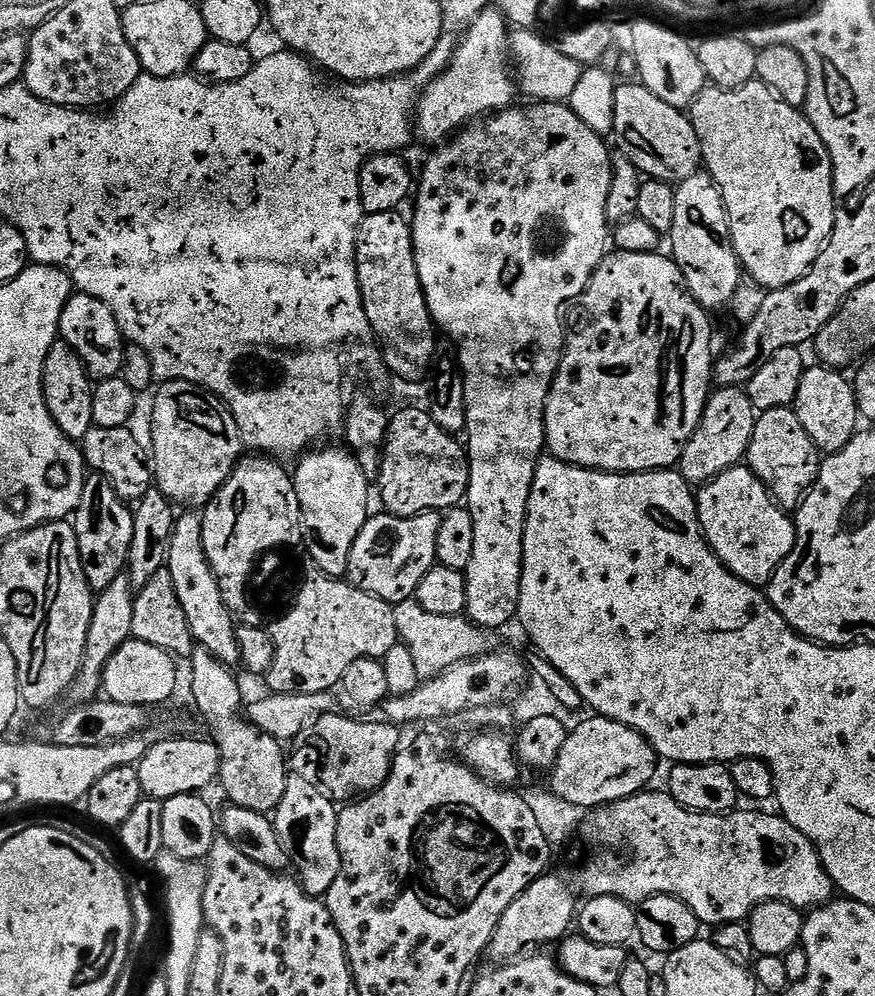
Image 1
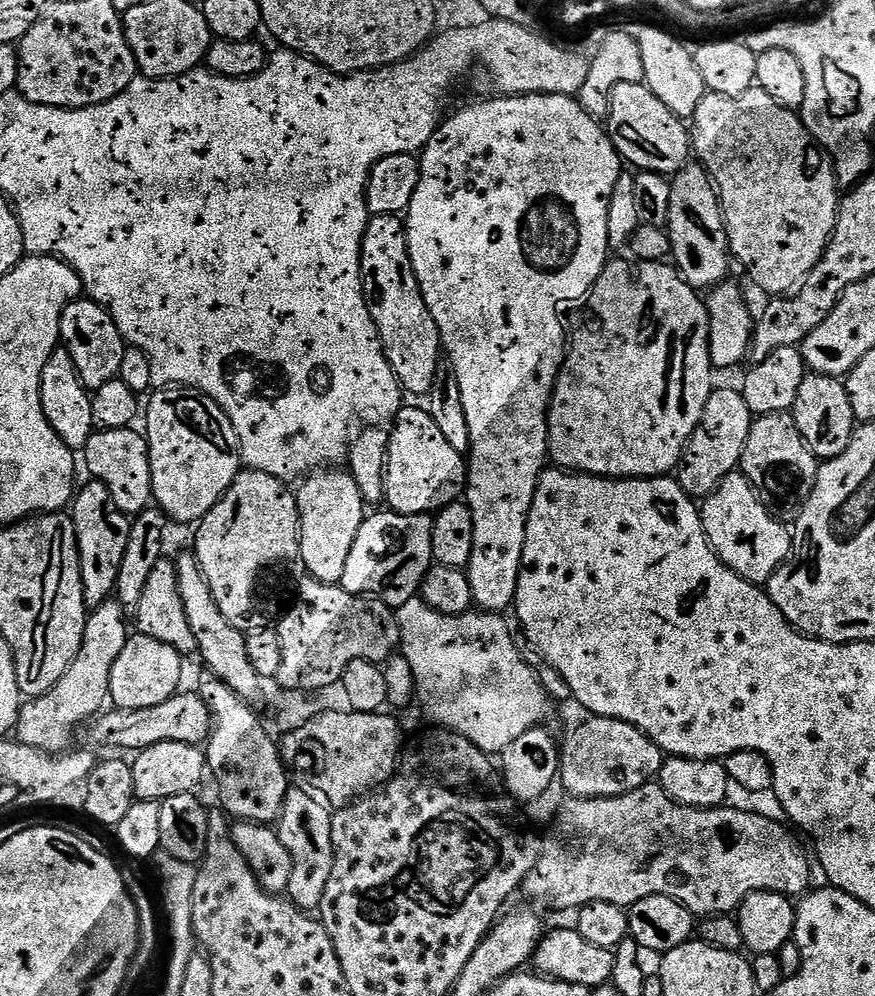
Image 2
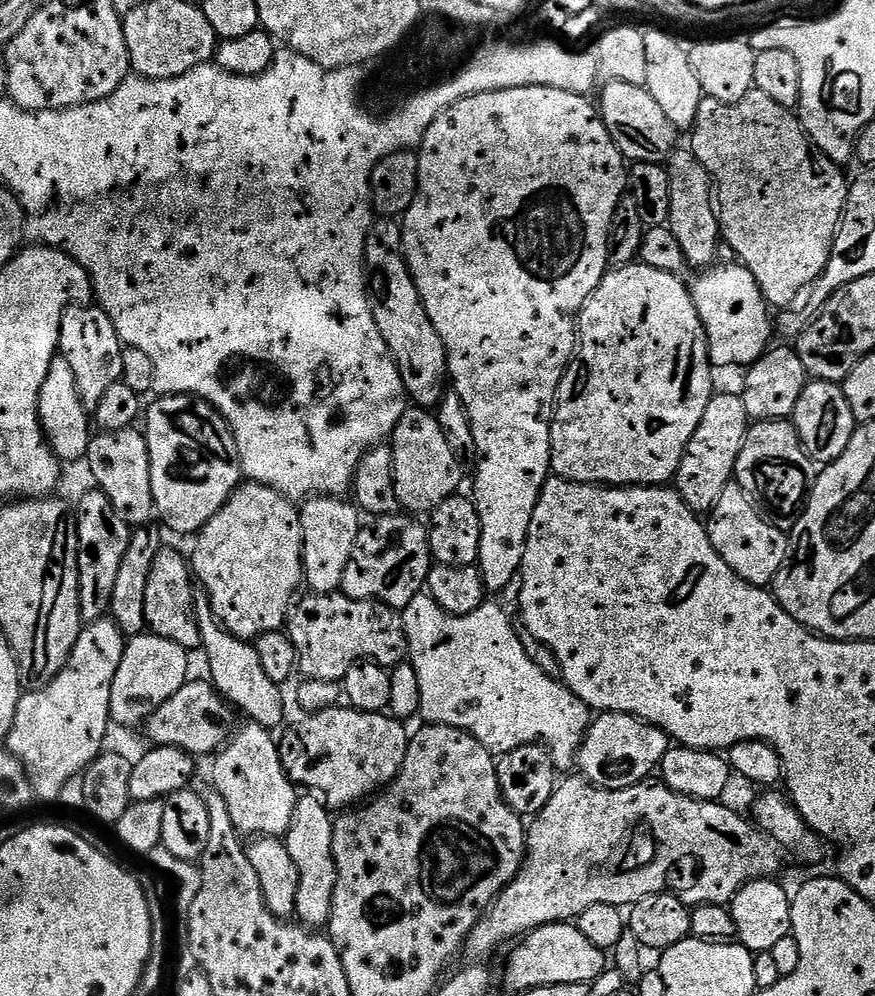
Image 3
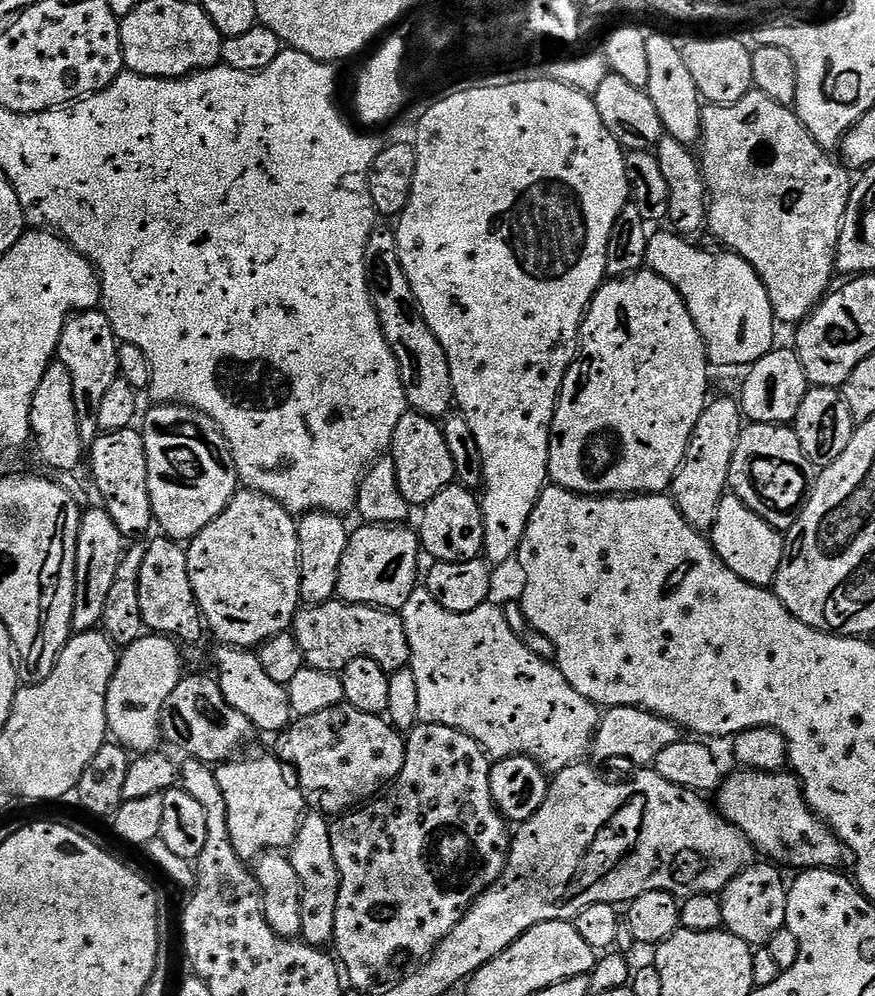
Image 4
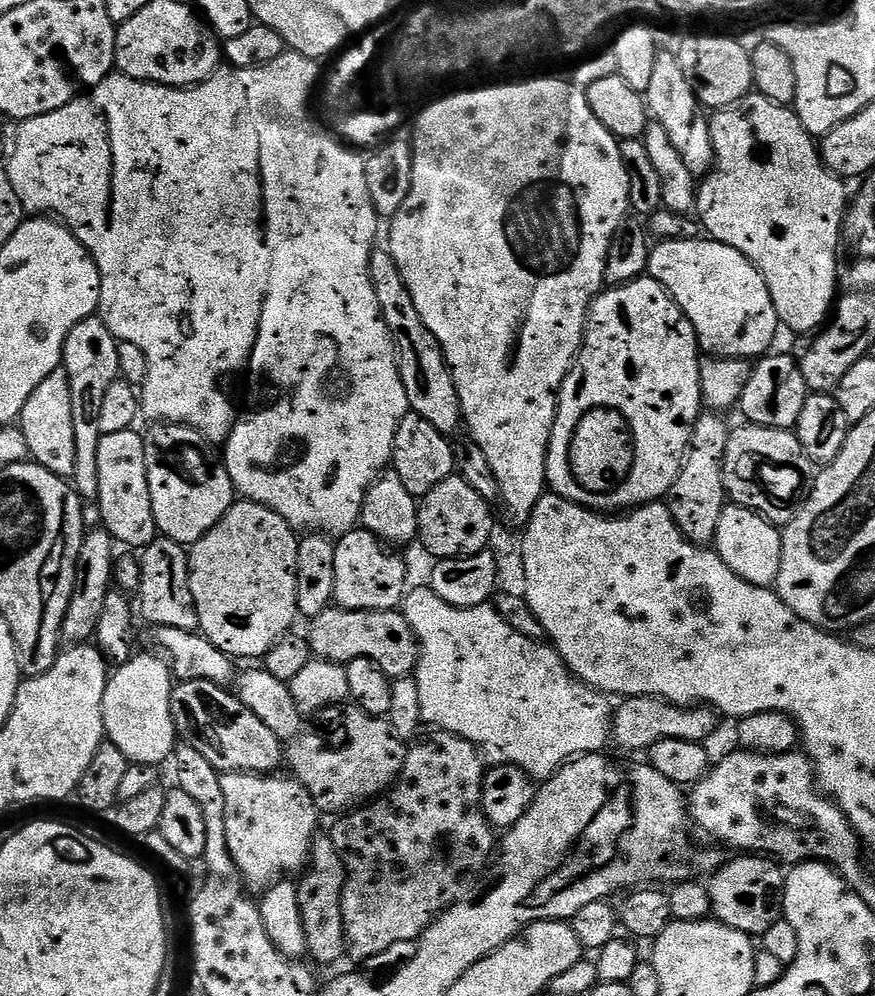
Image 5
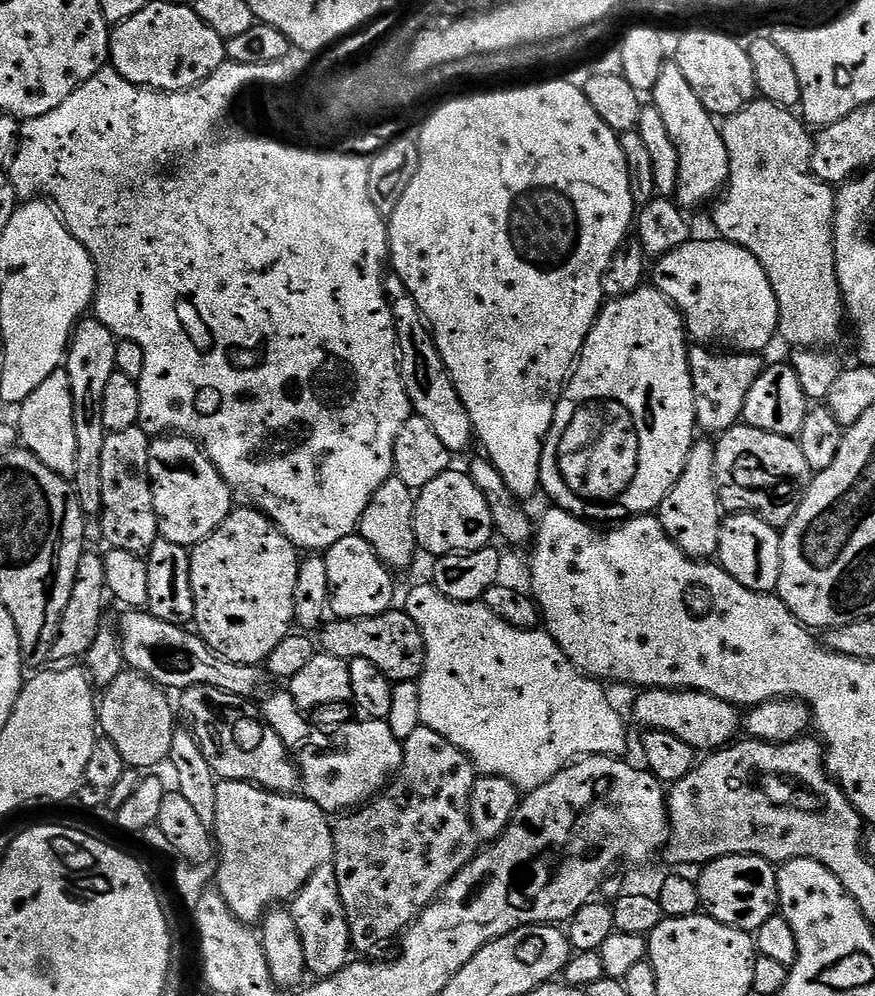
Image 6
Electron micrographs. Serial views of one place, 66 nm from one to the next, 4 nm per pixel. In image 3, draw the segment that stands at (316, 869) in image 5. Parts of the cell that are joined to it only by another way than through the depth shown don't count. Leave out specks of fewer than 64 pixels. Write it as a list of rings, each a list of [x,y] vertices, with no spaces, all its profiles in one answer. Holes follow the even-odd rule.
[[[304,795],[296,801],[294,818],[290,822],[286,837],[290,858],[294,858],[294,866],[298,866],[298,902],[295,919],[309,930],[320,930],[332,917],[334,890],[338,882],[334,862],[334,830],[332,829],[334,816],[319,795]]]

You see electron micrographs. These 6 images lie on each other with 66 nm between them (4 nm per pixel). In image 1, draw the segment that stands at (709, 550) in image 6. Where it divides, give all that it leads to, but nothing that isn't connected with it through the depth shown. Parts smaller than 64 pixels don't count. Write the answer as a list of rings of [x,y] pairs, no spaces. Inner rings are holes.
[[[717,387],[709,395],[702,418],[686,442],[684,453],[680,455],[678,470],[682,478],[693,486],[703,486],[718,474],[737,467],[747,457],[750,438],[754,438],[757,415],[756,407],[743,387]]]

